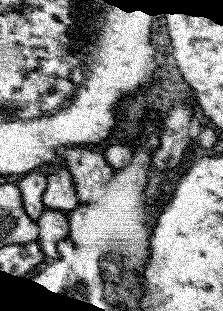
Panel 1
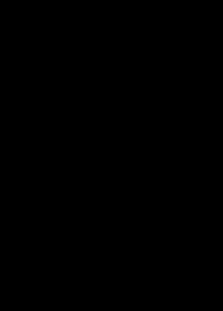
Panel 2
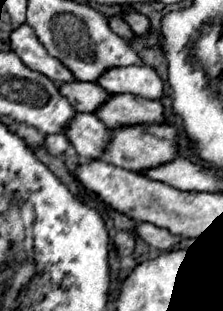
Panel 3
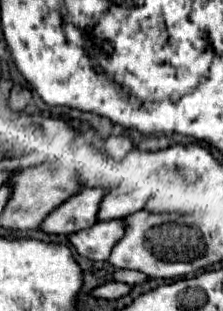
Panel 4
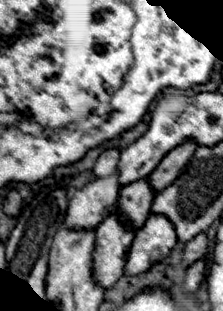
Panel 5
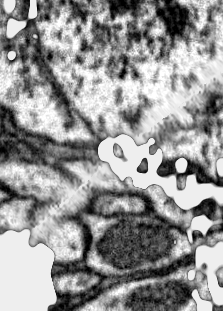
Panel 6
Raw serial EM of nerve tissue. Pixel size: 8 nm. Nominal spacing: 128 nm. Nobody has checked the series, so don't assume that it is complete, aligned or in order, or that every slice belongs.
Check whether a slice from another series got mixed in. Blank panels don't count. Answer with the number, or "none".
none

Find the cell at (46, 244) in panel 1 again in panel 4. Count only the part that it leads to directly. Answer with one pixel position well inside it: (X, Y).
(127, 199)

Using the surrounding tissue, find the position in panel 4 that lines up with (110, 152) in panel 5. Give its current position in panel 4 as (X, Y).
(107, 152)

